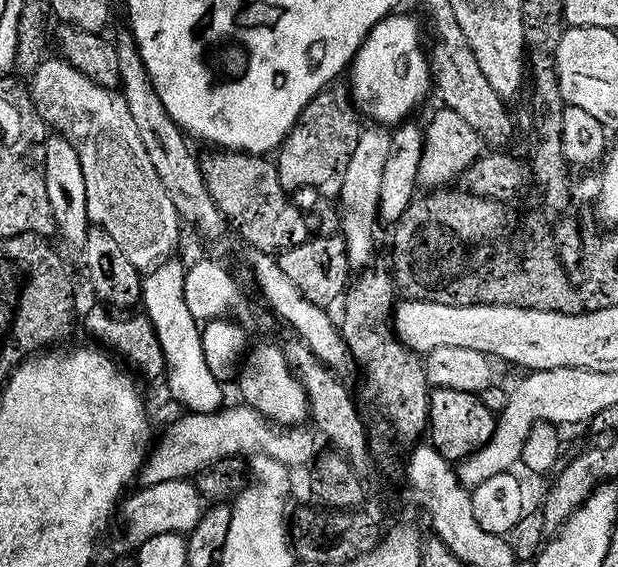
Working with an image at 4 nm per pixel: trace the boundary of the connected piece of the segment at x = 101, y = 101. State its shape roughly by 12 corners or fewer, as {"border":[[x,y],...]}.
{"border":[[69,62],[30,79],[82,160],[89,223],[142,272],[182,219],[123,93]]}

